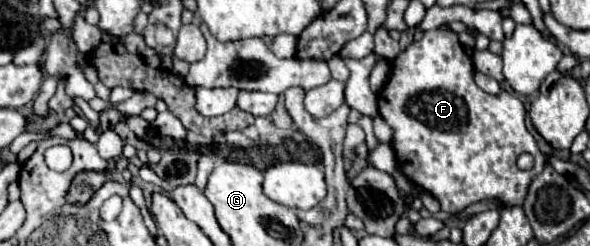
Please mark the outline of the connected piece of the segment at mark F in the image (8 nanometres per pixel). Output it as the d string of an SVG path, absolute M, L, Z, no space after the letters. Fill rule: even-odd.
M440 25L434 31L426 31L422 39L414 41L406 51L402 51L392 63L392 75L386 87L378 93L380 115L394 129L394 153L396 167L414 185L430 191L442 205L442 211L456 215L468 205L484 199L500 199L506 205L522 205L530 189L532 179L542 173L546 159L536 147L534 137L524 125L524 105L512 91L500 91L498 95L484 93L474 81L474 63L448 25ZM520 153L530 153L534 157L534 167L522 171L516 165Z

